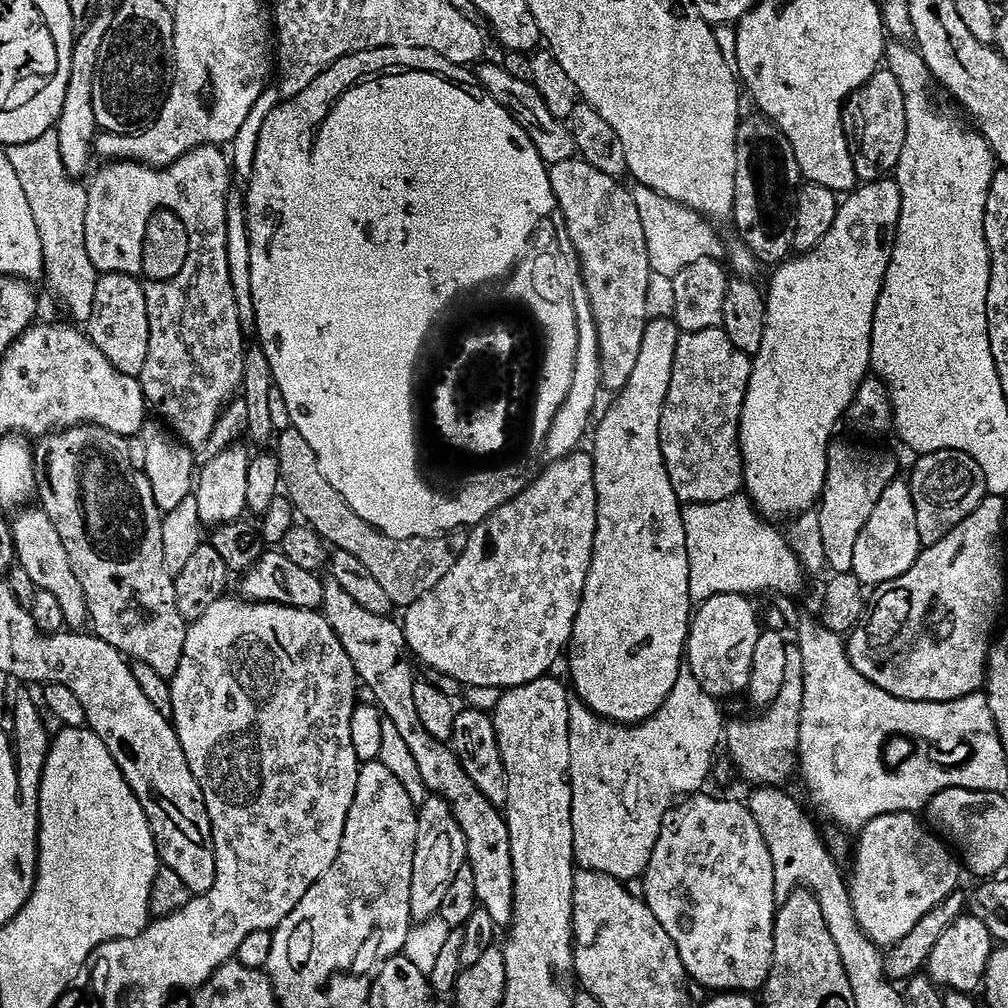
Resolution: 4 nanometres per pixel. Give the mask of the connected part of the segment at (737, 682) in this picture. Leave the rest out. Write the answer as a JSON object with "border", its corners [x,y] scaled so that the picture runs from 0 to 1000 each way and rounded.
{"border":[[[712,589],[689,604],[687,622],[683,625],[683,645],[681,648],[682,666],[692,673],[692,677],[700,685],[700,688],[711,692],[730,690],[739,686],[744,677],[744,669],[748,661],[748,644],[752,642],[752,633],[756,626],[756,615],[750,612],[750,603],[745,594],[732,589]]]}

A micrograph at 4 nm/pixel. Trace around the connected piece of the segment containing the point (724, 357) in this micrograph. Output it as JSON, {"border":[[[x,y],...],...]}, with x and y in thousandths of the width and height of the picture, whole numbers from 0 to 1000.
{"border":[[[717,324],[696,327],[695,329],[680,329],[672,336],[671,350],[669,351],[669,367],[665,371],[665,391],[661,391],[661,403],[657,407],[657,423],[655,424],[655,441],[657,442],[657,454],[661,458],[661,466],[665,470],[665,478],[669,482],[669,490],[675,495],[676,501],[703,500],[704,498],[716,498],[727,496],[735,491],[738,484],[738,455],[734,449],[734,416],[736,405],[740,399],[740,387],[744,383],[744,371],[746,370],[747,354],[740,352],[719,331]]]}

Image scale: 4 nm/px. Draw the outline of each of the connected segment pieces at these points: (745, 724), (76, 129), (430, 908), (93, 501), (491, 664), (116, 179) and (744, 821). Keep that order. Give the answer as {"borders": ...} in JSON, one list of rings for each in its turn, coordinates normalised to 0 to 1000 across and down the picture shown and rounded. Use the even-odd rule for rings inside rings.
{"borders":[[[[793,639],[780,641],[779,676],[772,692],[761,701],[758,712],[726,714],[719,717],[718,738],[726,750],[735,770],[745,779],[753,781],[777,781],[792,762],[795,730],[795,708],[799,688],[799,658]]],[[[100,11],[99,15],[94,20],[89,21],[82,29],[83,32],[75,40],[75,45],[72,46],[71,52],[69,48],[69,59],[65,68],[65,82],[63,88],[65,89],[65,97],[63,98],[63,105],[59,121],[56,124],[56,130],[59,133],[60,153],[64,168],[70,176],[79,177],[89,165],[89,159],[93,157],[93,142],[98,132],[99,126],[95,116],[93,116],[93,77],[95,76],[95,66],[99,61],[99,51],[105,42],[105,38],[111,33],[111,26],[113,23],[113,16],[110,11]]],[[[426,789],[424,793],[416,799],[417,818],[415,819],[415,835],[413,836],[413,846],[411,847],[411,875],[407,881],[407,903],[410,916],[421,916],[432,912],[438,899],[438,891],[442,891],[442,883],[450,879],[456,864],[464,855],[464,835],[462,827],[458,825],[458,819],[452,813],[448,800],[438,790]]],[[[94,421],[64,428],[63,433],[63,452],[60,452],[56,435],[47,438],[48,485],[44,488],[42,503],[58,525],[65,550],[69,550],[69,562],[73,562],[73,569],[77,569],[77,577],[81,577],[90,622],[95,622],[92,623],[94,630],[136,660],[144,659],[148,668],[170,673],[181,657],[188,619],[179,612],[173,573],[165,565],[165,554],[161,550],[163,512],[157,498],[153,498],[153,486],[149,486],[147,472],[133,465],[129,458],[126,433],[118,433]]],[[[572,446],[567,449],[562,456],[554,456],[545,459],[543,463],[536,468],[534,472],[528,477],[527,480],[519,488],[516,488],[504,500],[499,500],[492,509],[489,510],[484,516],[480,516],[477,520],[472,521],[470,532],[467,534],[465,541],[462,542],[461,548],[454,554],[453,560],[446,565],[446,569],[442,569],[442,573],[438,573],[438,577],[435,577],[435,581],[431,581],[431,585],[427,585],[427,589],[423,589],[419,593],[415,593],[415,597],[411,597],[400,608],[401,615],[399,614],[399,622],[401,625],[401,632],[405,638],[405,646],[409,648],[414,656],[417,655],[425,663],[430,663],[430,668],[445,671],[450,673],[458,681],[464,679],[468,683],[496,683],[495,685],[503,685],[506,683],[513,683],[514,681],[522,681],[526,677],[530,677],[534,673],[545,670],[549,666],[548,662],[552,659],[552,654],[561,650],[563,642],[564,635],[567,634],[567,626],[569,625],[569,617],[573,613],[573,605],[577,597],[577,589],[581,585],[581,573],[585,569],[585,562],[587,561],[587,551],[589,550],[589,530],[591,529],[591,519],[593,518],[593,490],[591,489],[591,457],[587,455],[582,447]]],[[[205,143],[199,147],[188,149],[177,161],[167,167],[151,167],[148,163],[136,163],[134,159],[117,159],[102,164],[103,168],[92,177],[91,183],[86,184],[88,203],[85,207],[85,250],[89,254],[95,268],[99,271],[116,270],[136,276],[142,275],[142,270],[152,274],[155,278],[142,279],[145,304],[148,310],[148,354],[145,356],[144,366],[141,367],[138,378],[143,384],[144,398],[149,402],[152,410],[156,409],[158,416],[191,446],[201,444],[202,439],[212,431],[212,423],[222,406],[235,396],[241,383],[242,355],[244,350],[244,332],[237,321],[236,300],[233,299],[232,284],[229,283],[228,263],[225,260],[225,196],[232,187],[232,170],[227,156],[222,155],[217,146]],[[171,262],[176,262],[179,267],[168,278],[159,278]]],[[[690,788],[682,795],[680,802],[672,801],[659,813],[659,818],[653,831],[653,839],[649,841],[649,847],[643,861],[637,870],[639,885],[637,892],[639,896],[649,903],[649,911],[657,915],[657,923],[669,931],[669,938],[673,938],[673,946],[679,955],[679,961],[688,973],[690,972],[698,980],[707,980],[705,983],[710,986],[720,984],[737,984],[739,986],[750,986],[757,981],[764,970],[764,962],[768,954],[768,923],[770,922],[770,902],[772,894],[769,885],[768,856],[764,849],[764,842],[756,829],[752,816],[749,815],[748,808],[745,807],[743,799],[736,796],[733,798],[730,794],[709,794],[706,790],[699,788]]]]}

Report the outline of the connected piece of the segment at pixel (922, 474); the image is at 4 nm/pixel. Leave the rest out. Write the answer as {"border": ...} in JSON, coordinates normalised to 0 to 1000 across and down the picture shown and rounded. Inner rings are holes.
{"border":[[[923,448],[912,453],[909,465],[903,471],[905,493],[907,494],[907,510],[911,510],[911,530],[914,541],[930,540],[946,526],[980,491],[978,474],[966,458],[953,448]]]}

